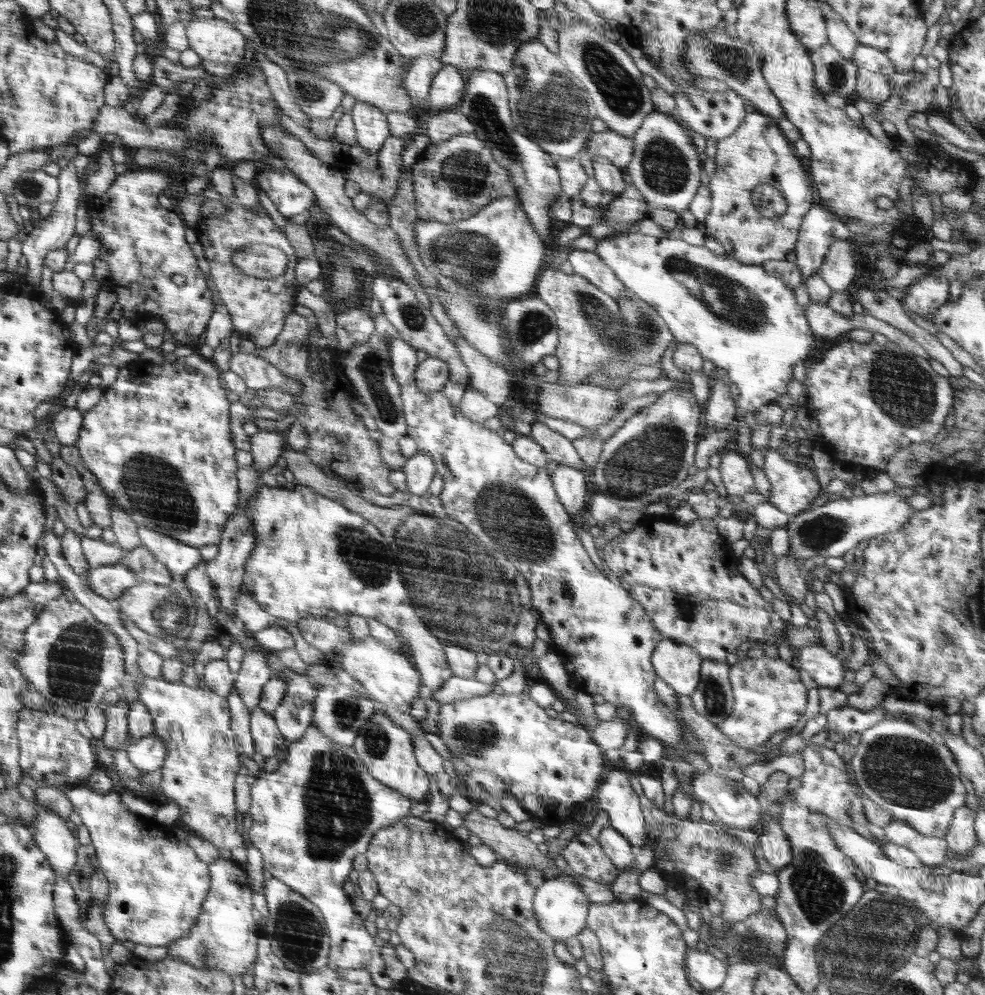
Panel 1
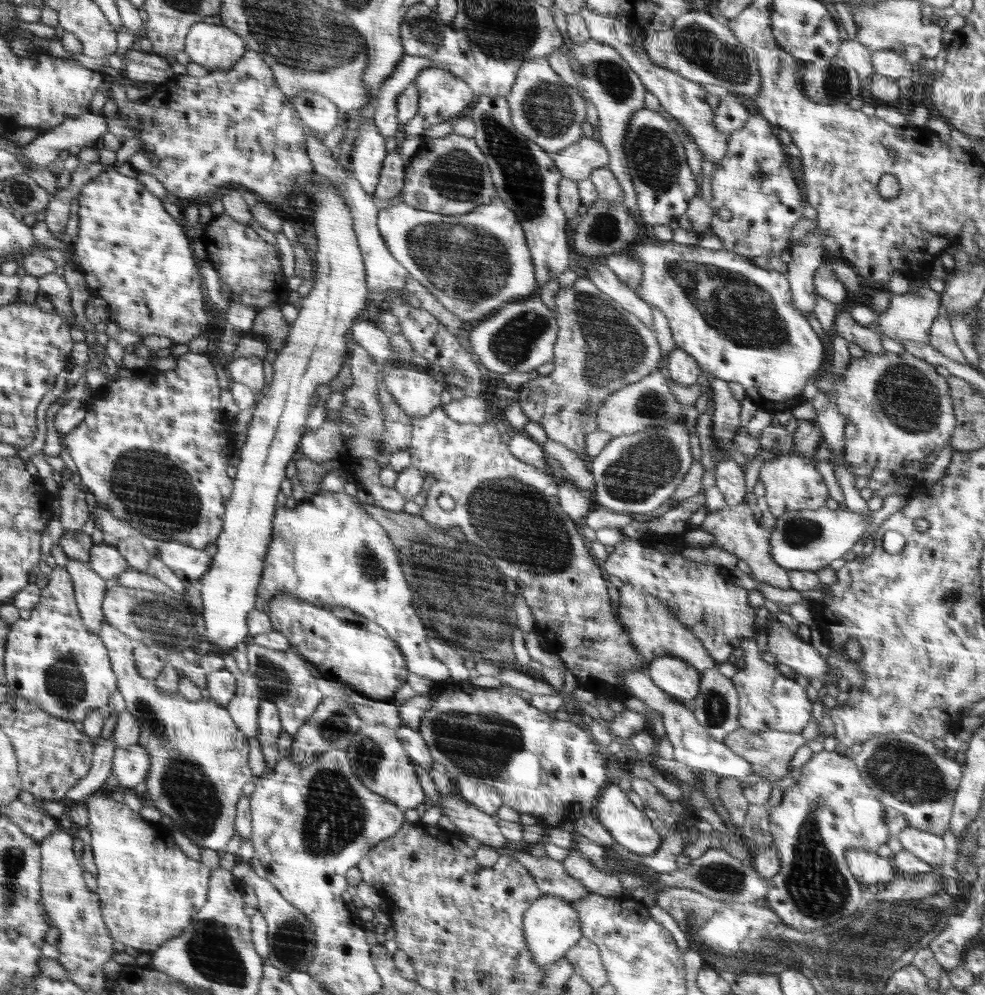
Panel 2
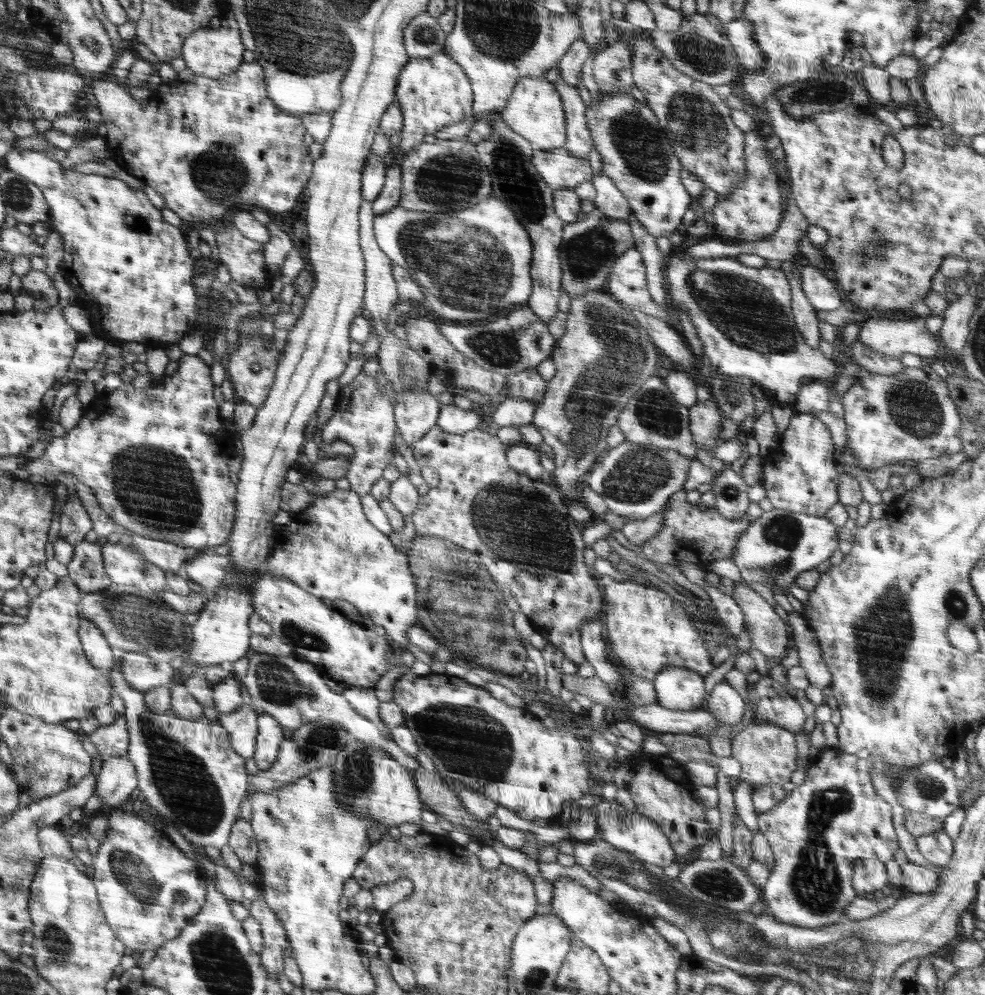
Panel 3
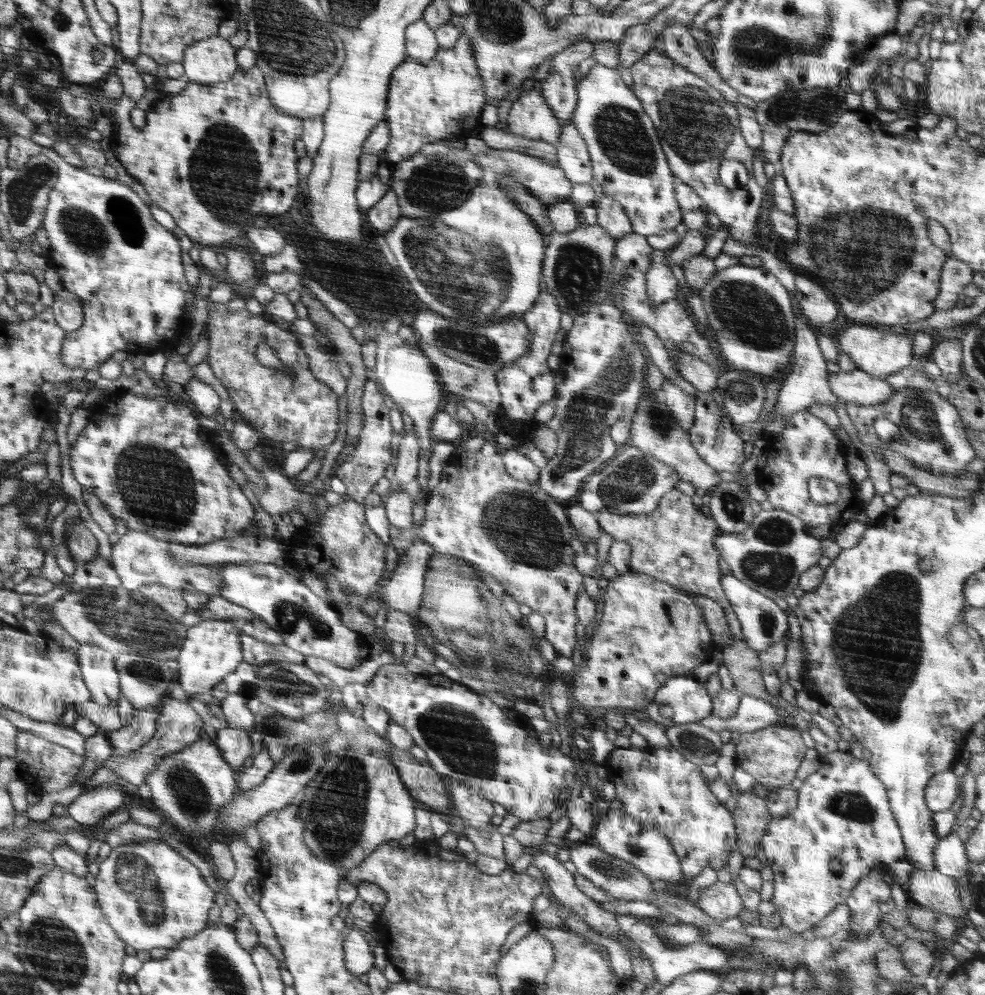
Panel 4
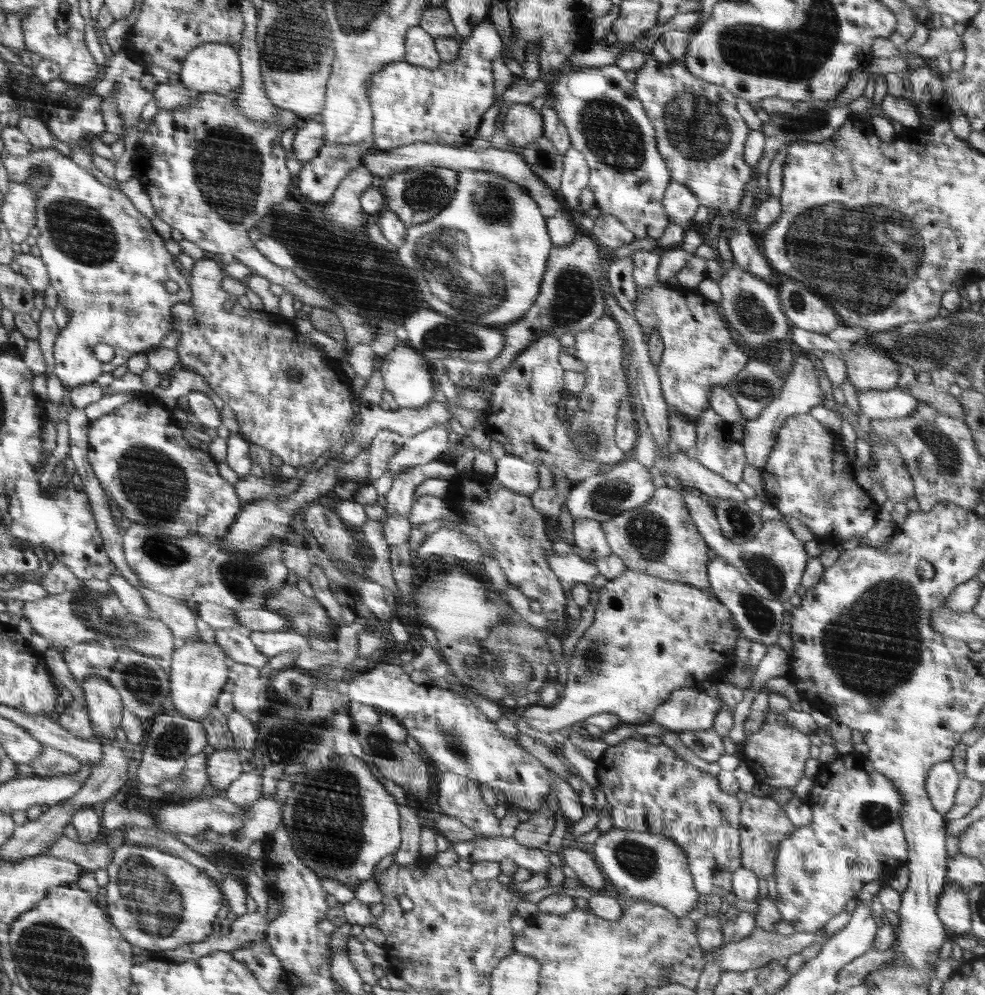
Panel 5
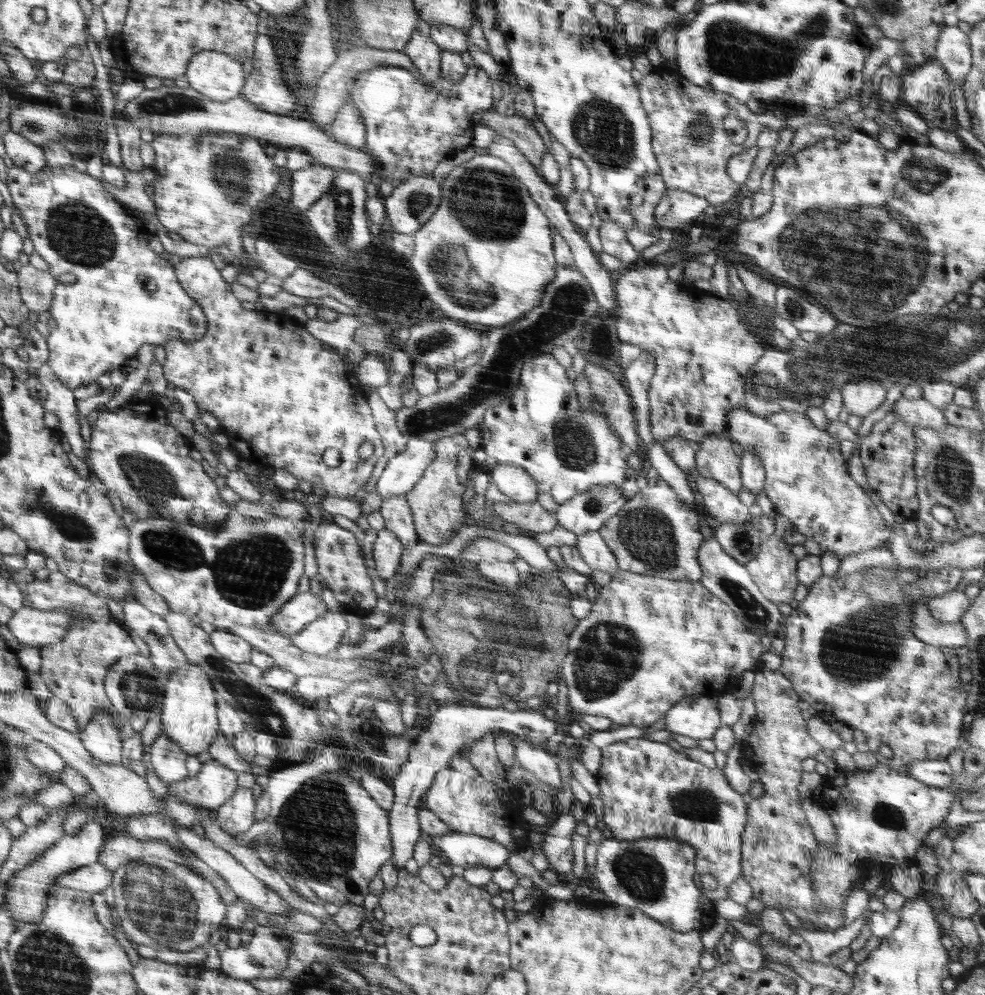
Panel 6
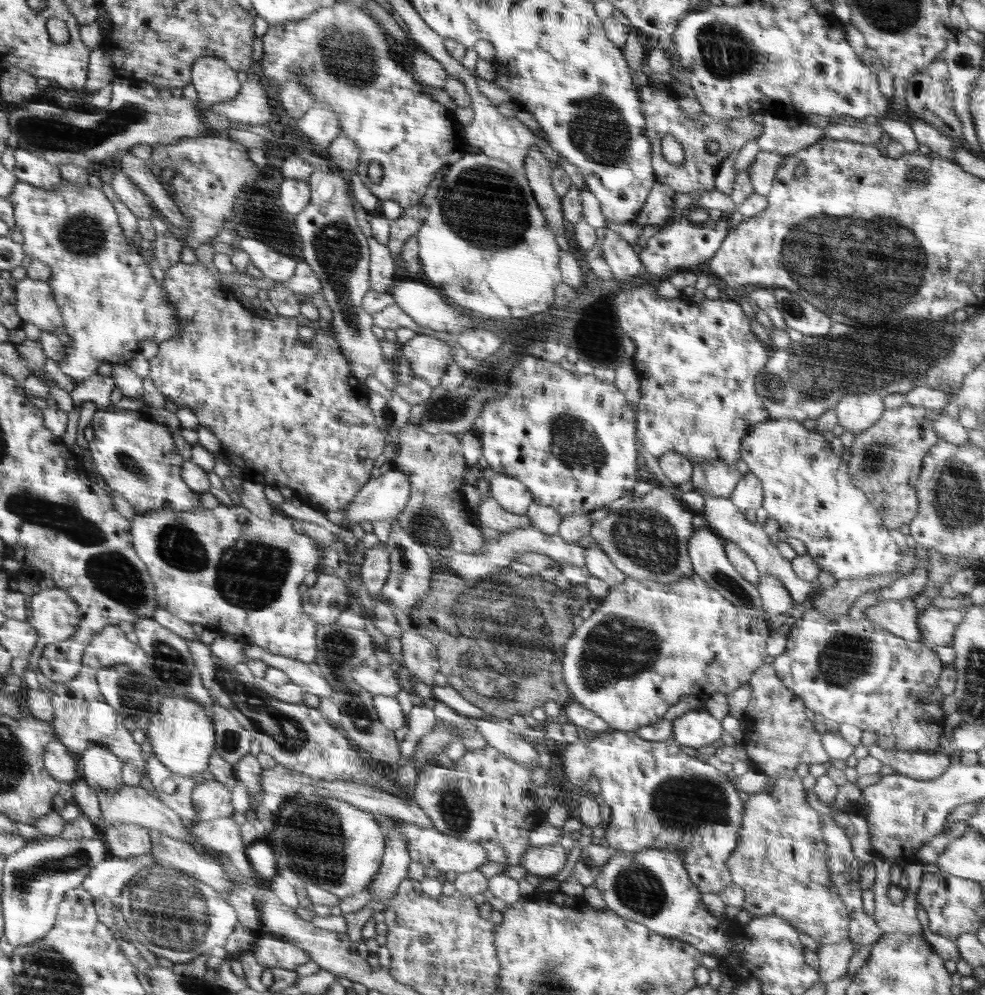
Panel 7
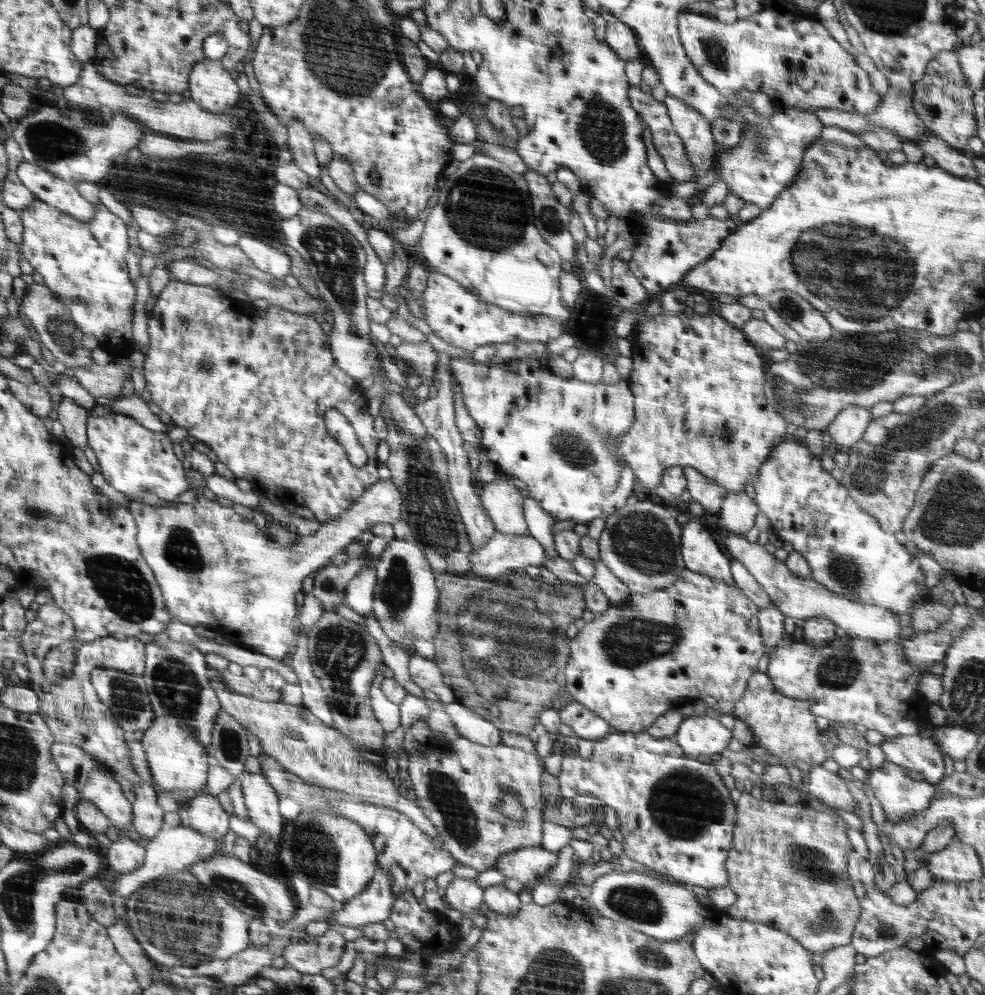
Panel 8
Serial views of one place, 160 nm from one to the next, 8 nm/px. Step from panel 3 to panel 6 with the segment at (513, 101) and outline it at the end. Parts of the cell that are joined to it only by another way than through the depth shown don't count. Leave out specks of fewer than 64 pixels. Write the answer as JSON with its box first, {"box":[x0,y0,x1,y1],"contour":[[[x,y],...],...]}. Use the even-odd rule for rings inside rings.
{"box":[473,111,544,170],"contour":[[[482,111],[473,114],[475,126],[489,128],[492,132],[508,138],[516,146],[517,150],[538,170],[542,153],[544,153],[544,142],[538,134],[532,120],[519,115],[502,115],[496,111]]]}

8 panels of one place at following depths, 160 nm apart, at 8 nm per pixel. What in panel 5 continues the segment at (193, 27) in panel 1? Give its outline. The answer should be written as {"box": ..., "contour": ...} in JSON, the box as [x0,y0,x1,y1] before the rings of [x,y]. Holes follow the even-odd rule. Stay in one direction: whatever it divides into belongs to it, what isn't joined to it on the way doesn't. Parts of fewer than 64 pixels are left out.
{"box":[175,43,243,94],"contour":[[[207,43],[192,49],[175,78],[189,89],[228,94],[243,81],[239,52],[228,44]]]}

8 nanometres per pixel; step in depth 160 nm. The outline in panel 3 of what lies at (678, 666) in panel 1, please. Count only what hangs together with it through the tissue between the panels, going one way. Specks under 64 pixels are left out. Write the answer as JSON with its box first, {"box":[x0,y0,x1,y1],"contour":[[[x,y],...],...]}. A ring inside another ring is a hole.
{"box":[654,666,706,710],"contour":[[[676,666],[663,669],[654,679],[656,703],[670,710],[696,710],[706,696],[705,678]]]}

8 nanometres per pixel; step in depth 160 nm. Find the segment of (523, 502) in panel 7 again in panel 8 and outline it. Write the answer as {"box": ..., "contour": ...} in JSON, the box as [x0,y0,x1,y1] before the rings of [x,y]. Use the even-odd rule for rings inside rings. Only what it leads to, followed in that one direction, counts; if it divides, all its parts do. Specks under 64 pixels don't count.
{"box":[479,481,529,536],"contour":[[[517,481],[483,483],[479,497],[497,532],[512,536],[529,534],[523,511],[526,493]]]}

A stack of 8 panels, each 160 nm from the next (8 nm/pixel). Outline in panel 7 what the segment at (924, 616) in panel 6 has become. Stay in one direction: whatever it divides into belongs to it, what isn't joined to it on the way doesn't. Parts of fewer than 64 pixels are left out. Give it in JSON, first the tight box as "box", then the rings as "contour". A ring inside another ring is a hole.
{"box":[864,598,923,643],"contour":[[[912,598],[878,601],[877,604],[867,607],[864,615],[876,627],[890,631],[896,637],[919,643],[923,639],[918,627],[920,612]]]}

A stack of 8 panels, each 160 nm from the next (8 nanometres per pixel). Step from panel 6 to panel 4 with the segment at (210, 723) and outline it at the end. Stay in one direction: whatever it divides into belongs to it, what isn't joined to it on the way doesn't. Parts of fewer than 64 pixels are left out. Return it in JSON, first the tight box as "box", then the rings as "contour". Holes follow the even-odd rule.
{"box":[175,621,244,697],"contour":[[[202,621],[187,630],[187,636],[175,660],[178,662],[178,683],[187,697],[211,693],[228,675],[244,662],[243,632],[236,621]]]}

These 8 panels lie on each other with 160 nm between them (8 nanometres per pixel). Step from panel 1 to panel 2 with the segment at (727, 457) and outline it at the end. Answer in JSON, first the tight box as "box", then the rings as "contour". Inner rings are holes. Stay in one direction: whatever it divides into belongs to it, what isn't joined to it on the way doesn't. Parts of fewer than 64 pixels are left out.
{"box":[715,460,746,505],"contour":[[[721,460],[715,468],[716,488],[728,505],[739,505],[746,496],[744,471],[734,460]]]}

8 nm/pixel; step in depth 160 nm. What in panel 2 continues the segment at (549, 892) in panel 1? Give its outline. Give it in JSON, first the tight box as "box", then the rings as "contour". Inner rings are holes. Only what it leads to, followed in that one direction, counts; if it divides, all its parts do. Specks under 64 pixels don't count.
{"box":[523,895,583,966],"contour":[[[556,895],[540,896],[524,913],[523,931],[532,962],[539,966],[550,966],[558,962],[583,936],[580,921],[572,902]]]}

